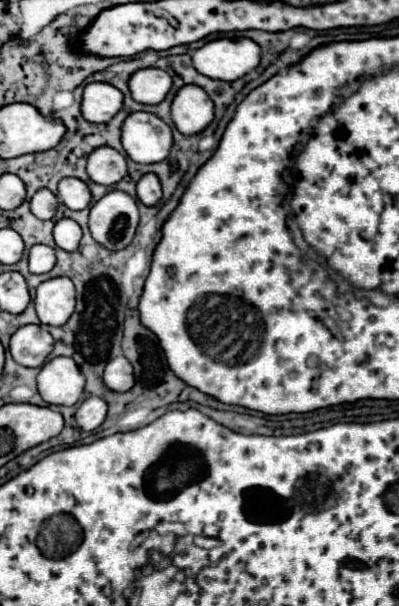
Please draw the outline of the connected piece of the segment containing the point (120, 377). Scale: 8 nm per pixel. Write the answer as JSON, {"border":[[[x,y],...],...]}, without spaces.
{"border":[[[124,356],[110,360],[110,364],[106,364],[104,368],[104,384],[114,392],[130,390],[134,386],[132,364]]]}

